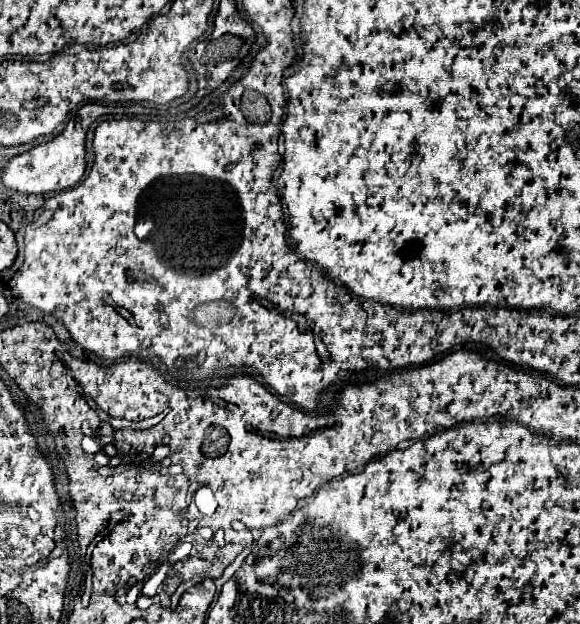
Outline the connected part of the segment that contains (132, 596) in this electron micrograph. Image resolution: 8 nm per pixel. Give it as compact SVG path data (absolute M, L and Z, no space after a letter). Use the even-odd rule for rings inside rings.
M131 578L128 581L128 584L126 587L129 589L126 593L126 603L127 604L135 604L135 601L138 599L138 597L141 596L141 589L143 587L145 580L137 580L135 578ZM138 581L142 581L142 586L138 587Z

